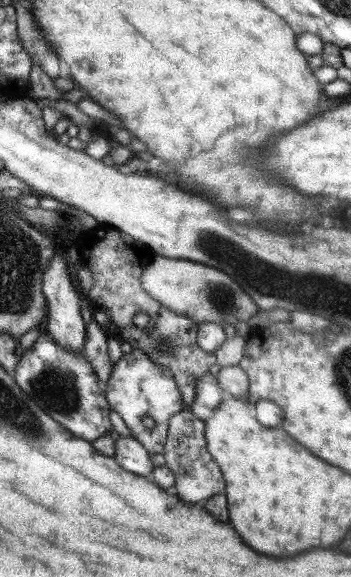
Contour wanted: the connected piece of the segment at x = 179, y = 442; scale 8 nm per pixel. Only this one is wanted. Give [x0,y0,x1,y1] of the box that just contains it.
[163,408,226,504]

